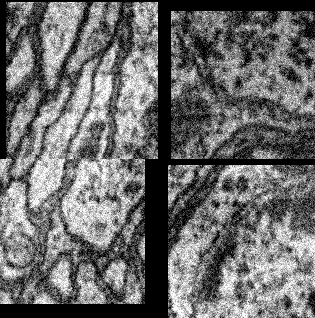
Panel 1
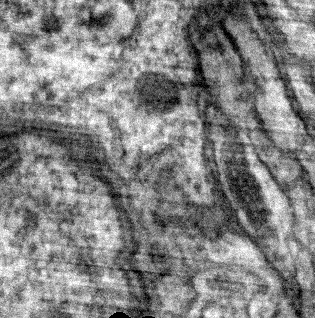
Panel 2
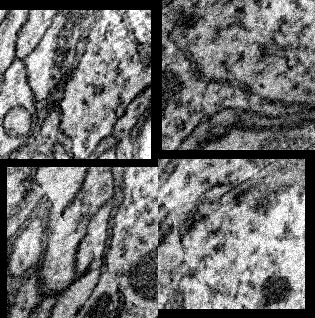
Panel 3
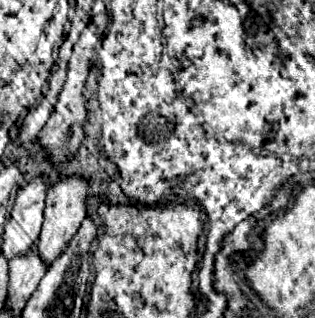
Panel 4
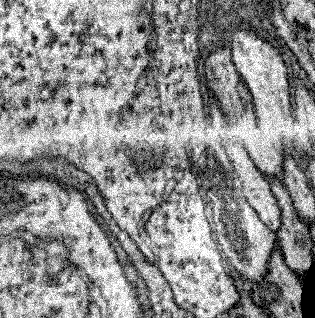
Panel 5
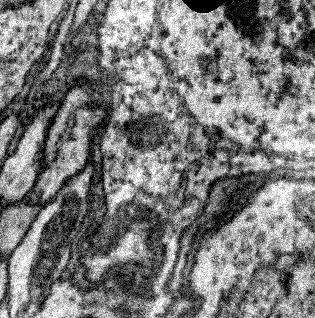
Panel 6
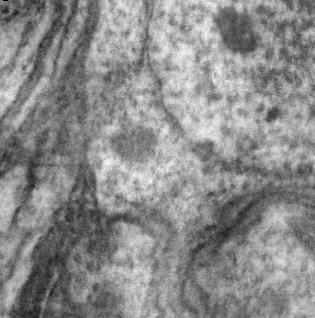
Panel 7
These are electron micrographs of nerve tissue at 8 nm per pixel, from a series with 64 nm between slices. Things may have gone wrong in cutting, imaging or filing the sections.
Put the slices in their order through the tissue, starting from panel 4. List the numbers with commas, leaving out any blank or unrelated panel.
4, 7, 6, 2, 5, 3, 1

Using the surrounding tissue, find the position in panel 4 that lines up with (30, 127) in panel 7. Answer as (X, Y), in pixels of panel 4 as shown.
(55, 123)

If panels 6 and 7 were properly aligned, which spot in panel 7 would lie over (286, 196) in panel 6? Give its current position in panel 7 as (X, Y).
(279, 211)

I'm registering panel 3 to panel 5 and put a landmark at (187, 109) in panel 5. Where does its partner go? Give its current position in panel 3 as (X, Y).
(126, 235)

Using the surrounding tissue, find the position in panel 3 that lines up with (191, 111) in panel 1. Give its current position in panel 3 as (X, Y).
(173, 82)

